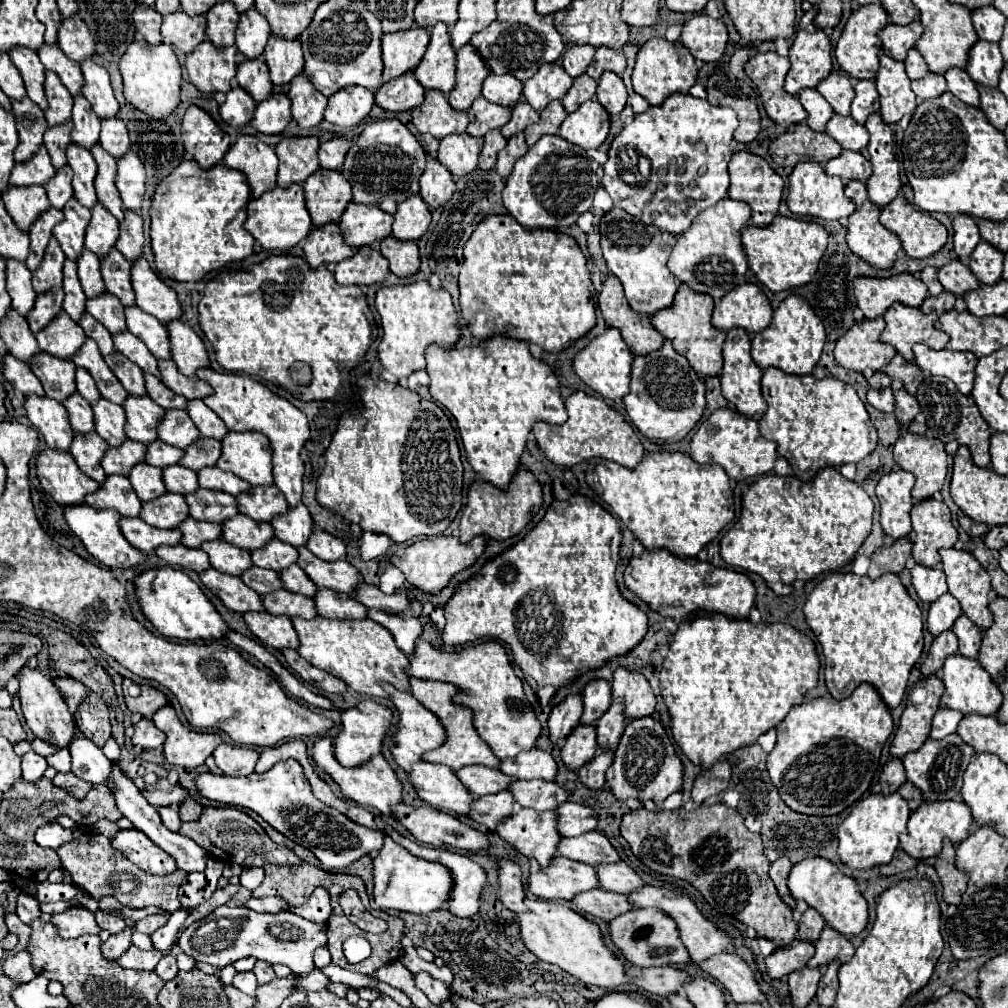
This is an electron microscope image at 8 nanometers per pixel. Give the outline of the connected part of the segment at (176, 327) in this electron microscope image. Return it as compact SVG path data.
M181 319L169 321L165 327L167 327L167 333L169 333L171 357L173 357L175 365L181 369L181 373L187 373L189 377L195 377L199 367L209 365L205 343Z

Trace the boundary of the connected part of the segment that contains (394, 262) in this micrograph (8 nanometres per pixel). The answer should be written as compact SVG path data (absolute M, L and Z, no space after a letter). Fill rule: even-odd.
M387 237L381 241L381 253L389 261L391 271L405 279L411 277L419 271L419 249L417 243L407 243L407 241L393 241L393 237Z

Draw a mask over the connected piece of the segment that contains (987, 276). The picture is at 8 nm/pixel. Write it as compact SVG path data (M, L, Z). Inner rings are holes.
M981 241L971 253L969 269L979 279L979 283L995 285L1001 279L1003 255L997 253L997 249L993 249L993 245L989 245L987 241Z

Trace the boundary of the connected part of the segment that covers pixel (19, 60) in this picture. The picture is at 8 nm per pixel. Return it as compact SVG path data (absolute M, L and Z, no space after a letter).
M15 47L9 49L9 57L13 61L13 65L19 69L25 89L27 89L27 97L31 101L35 101L41 109L45 109L47 101L45 101L45 91L43 91L43 81L45 81L45 67L41 65L37 51L33 49L25 49L25 47Z

